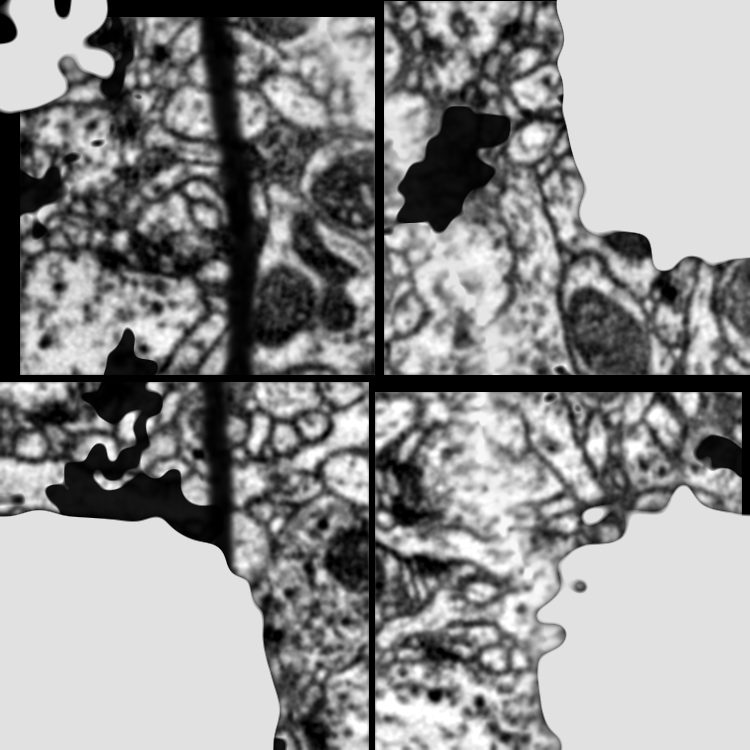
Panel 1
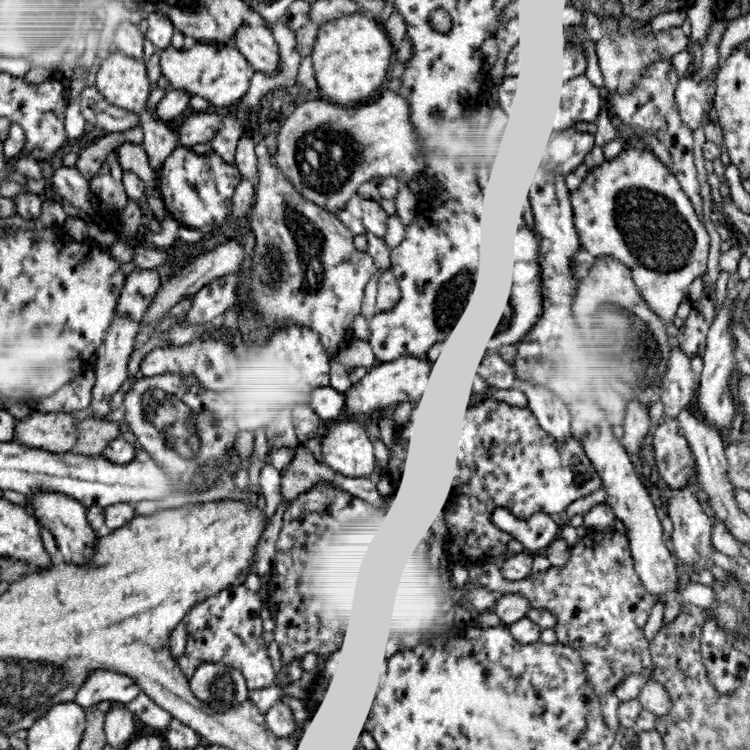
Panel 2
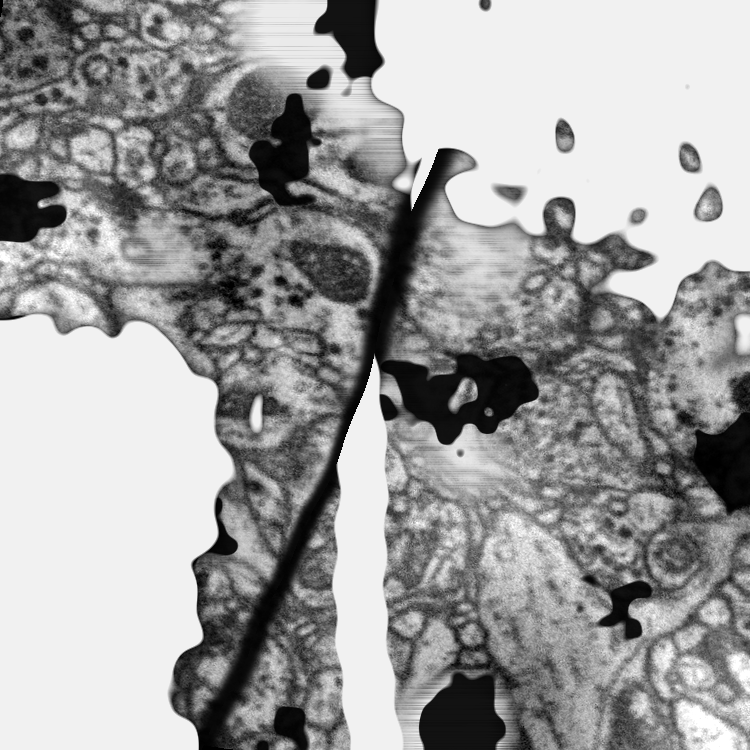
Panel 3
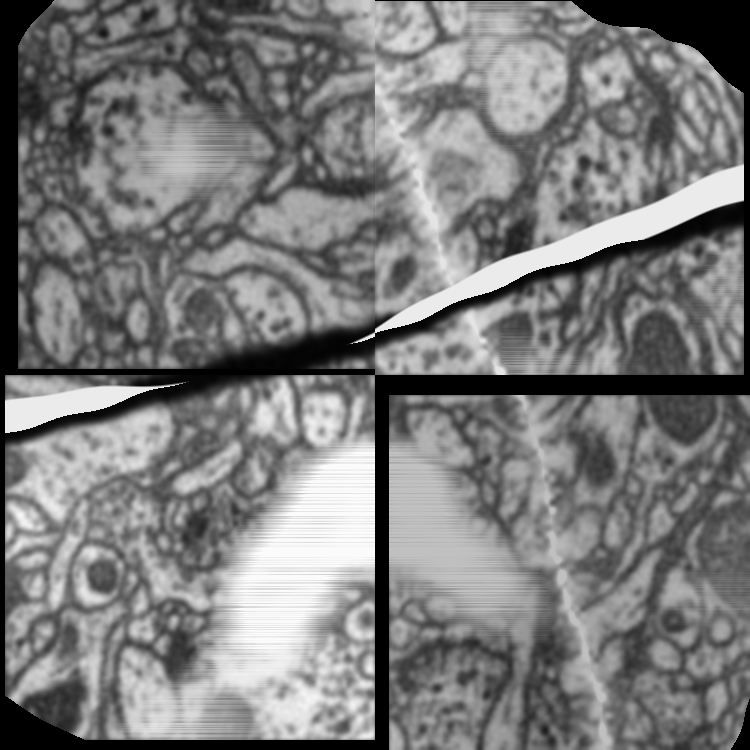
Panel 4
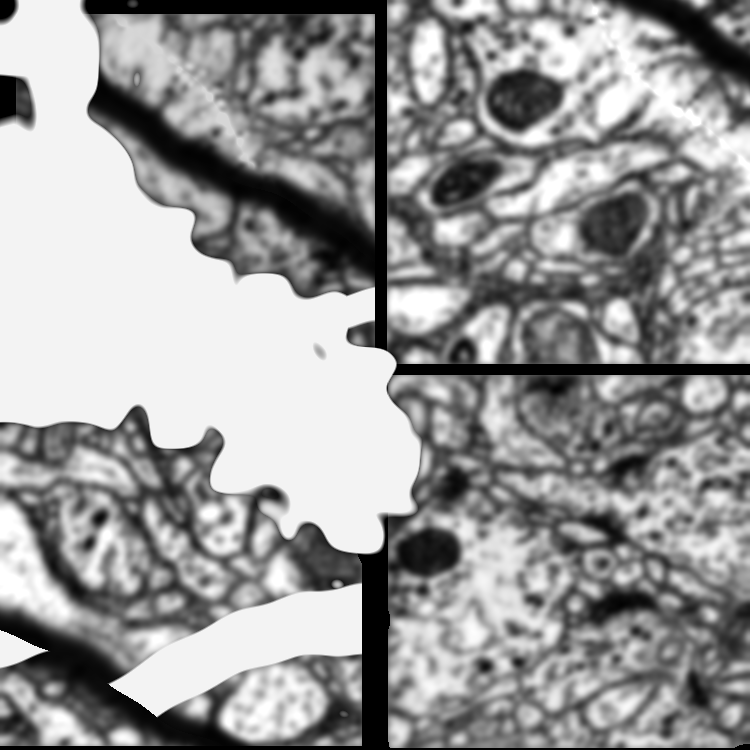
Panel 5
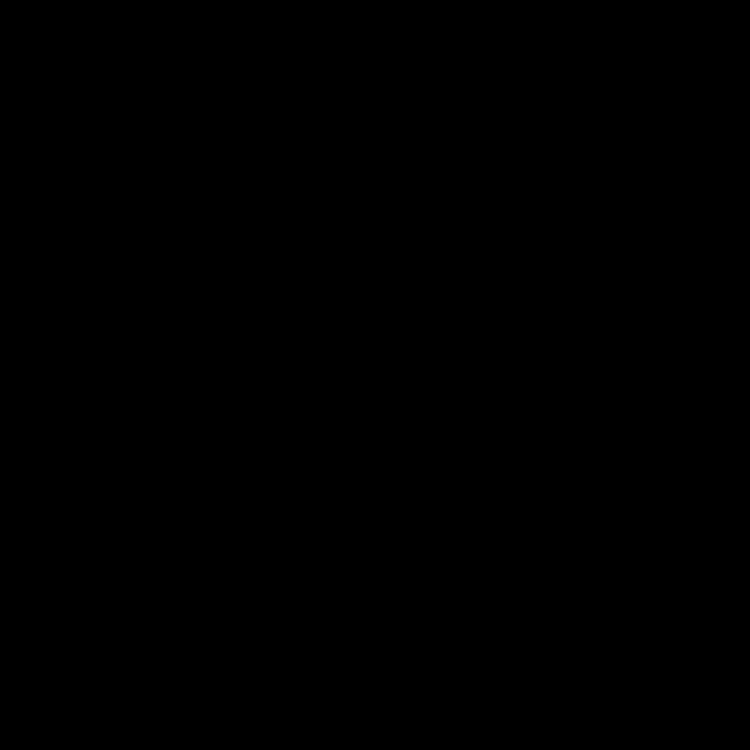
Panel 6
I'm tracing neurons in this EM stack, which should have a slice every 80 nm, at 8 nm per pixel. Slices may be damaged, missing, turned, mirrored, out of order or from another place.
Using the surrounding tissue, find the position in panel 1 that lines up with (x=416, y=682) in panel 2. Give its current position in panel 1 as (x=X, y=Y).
(x=383, y=708)

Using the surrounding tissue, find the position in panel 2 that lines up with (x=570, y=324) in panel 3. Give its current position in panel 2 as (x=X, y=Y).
(x=470, y=559)

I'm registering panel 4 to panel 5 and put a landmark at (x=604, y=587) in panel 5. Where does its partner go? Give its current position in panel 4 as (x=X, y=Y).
(x=395, y=663)

